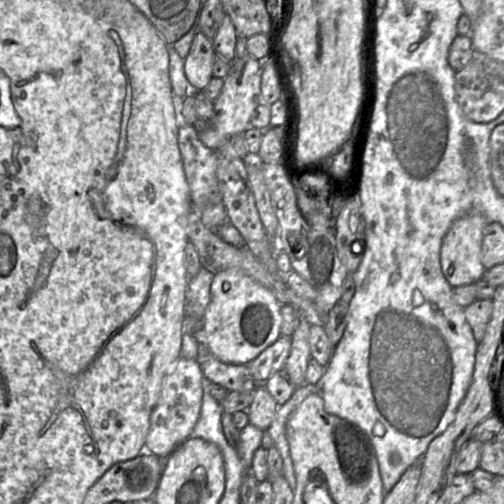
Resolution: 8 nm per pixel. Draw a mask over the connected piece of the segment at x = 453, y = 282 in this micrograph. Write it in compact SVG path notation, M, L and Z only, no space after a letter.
M467 213L456 219L444 236L440 249L440 266L445 279L452 287L475 284L483 279L486 269L481 262L481 246L487 224L483 214Z

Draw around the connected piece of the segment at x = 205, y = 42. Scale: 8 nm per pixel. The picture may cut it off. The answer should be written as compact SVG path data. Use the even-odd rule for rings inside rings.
M198 31L184 59L185 76L192 92L202 92L208 86L213 78L215 58L216 53L212 40Z

